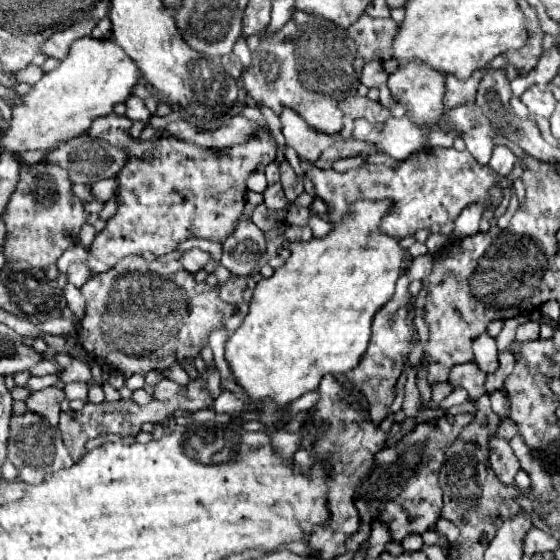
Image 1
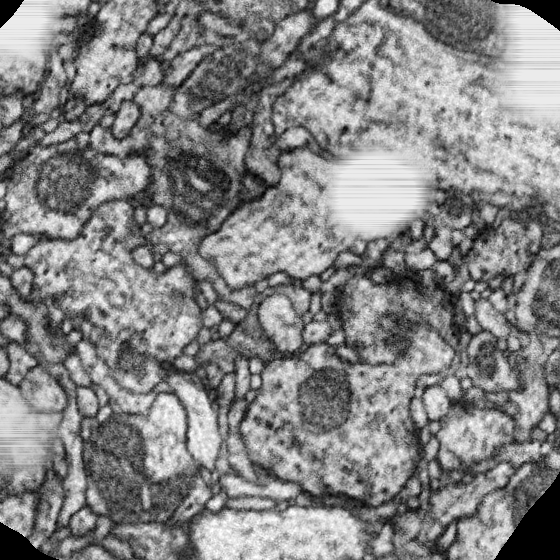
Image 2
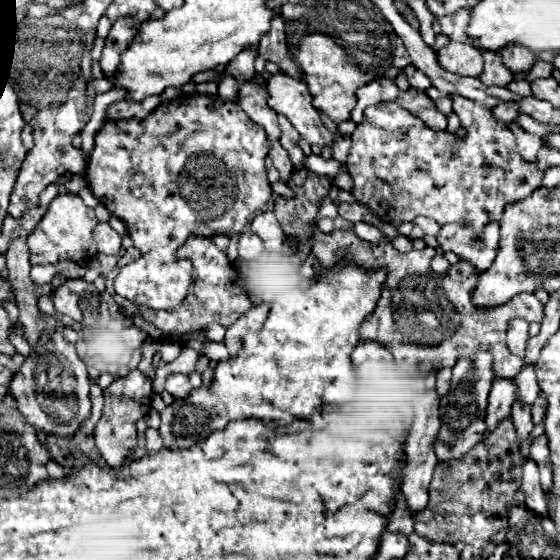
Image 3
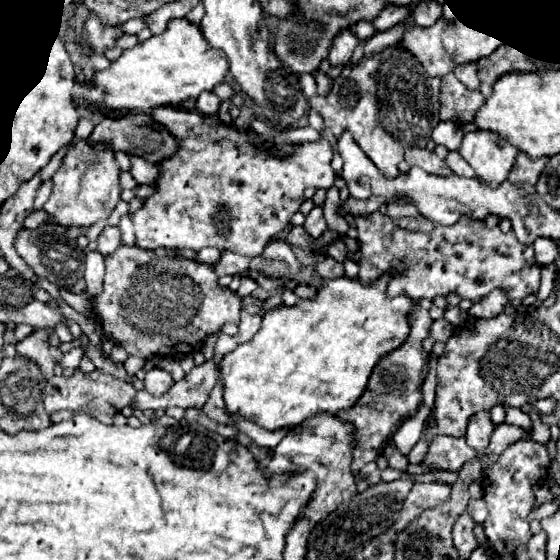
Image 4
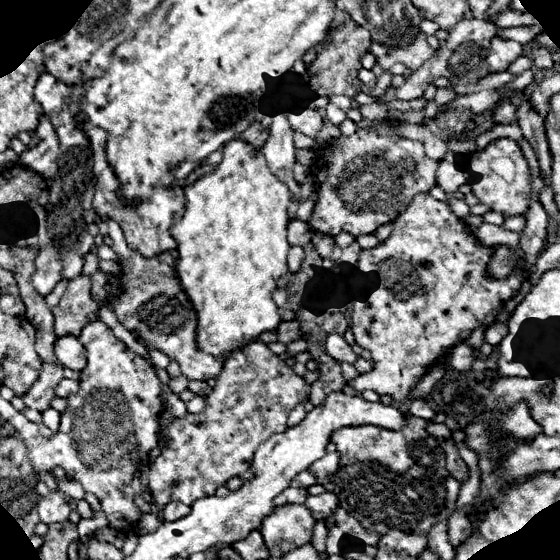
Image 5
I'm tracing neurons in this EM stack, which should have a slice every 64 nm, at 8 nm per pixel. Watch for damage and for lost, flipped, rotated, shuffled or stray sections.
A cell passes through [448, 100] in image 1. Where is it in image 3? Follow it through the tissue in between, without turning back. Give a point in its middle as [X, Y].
[495, 74]

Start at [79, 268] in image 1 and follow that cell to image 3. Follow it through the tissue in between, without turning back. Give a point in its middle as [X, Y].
[109, 241]

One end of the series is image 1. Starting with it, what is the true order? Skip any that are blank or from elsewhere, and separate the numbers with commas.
1, 4, 5, 2, 3

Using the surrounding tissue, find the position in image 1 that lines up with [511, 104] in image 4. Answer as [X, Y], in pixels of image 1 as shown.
[429, 26]

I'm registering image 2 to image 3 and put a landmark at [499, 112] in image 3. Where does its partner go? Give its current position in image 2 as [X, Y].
[30, 328]

